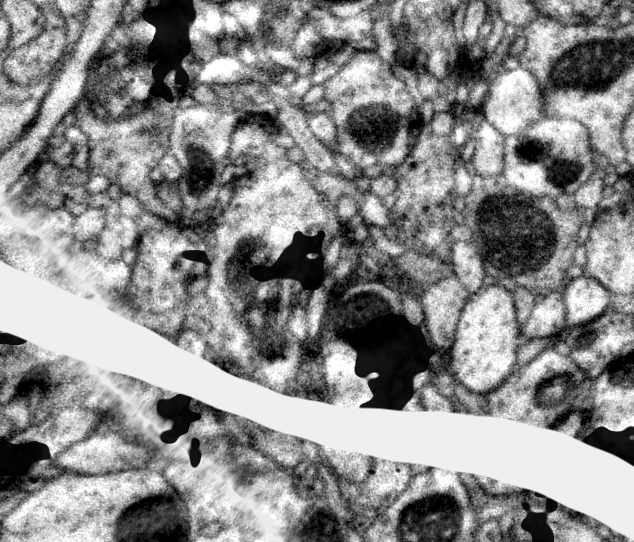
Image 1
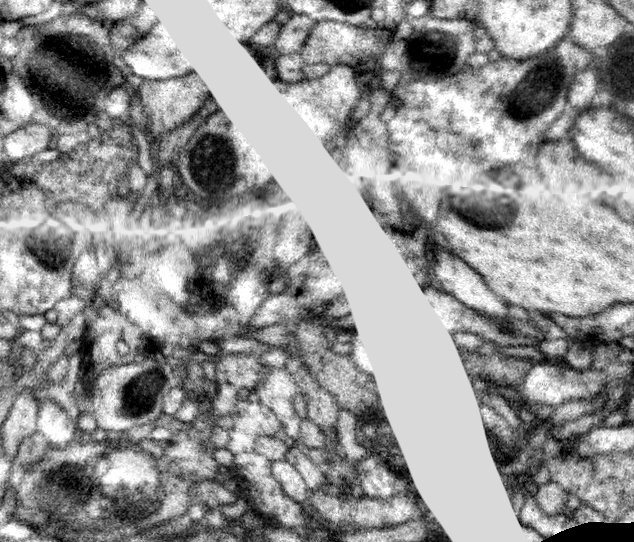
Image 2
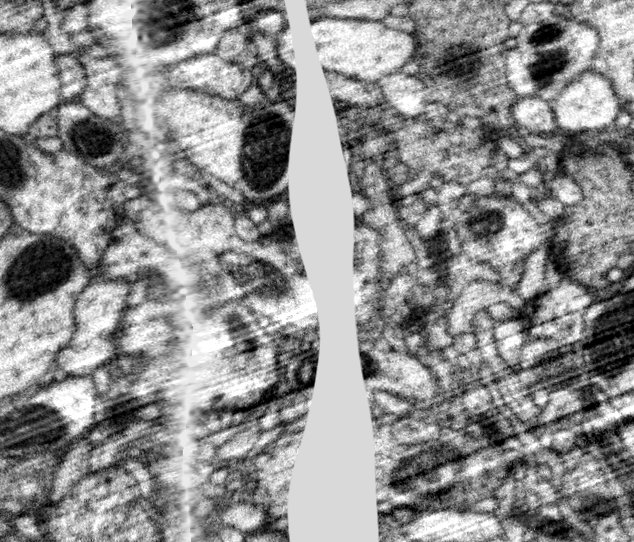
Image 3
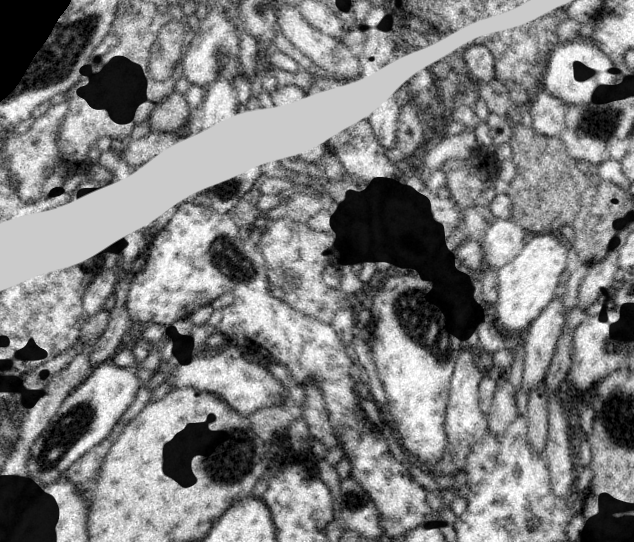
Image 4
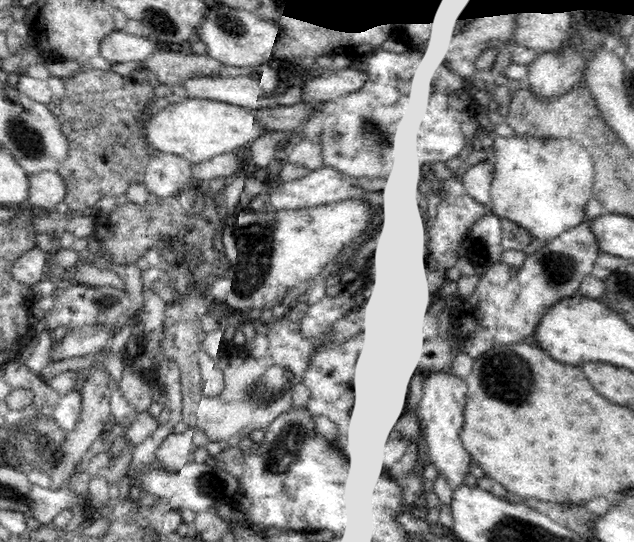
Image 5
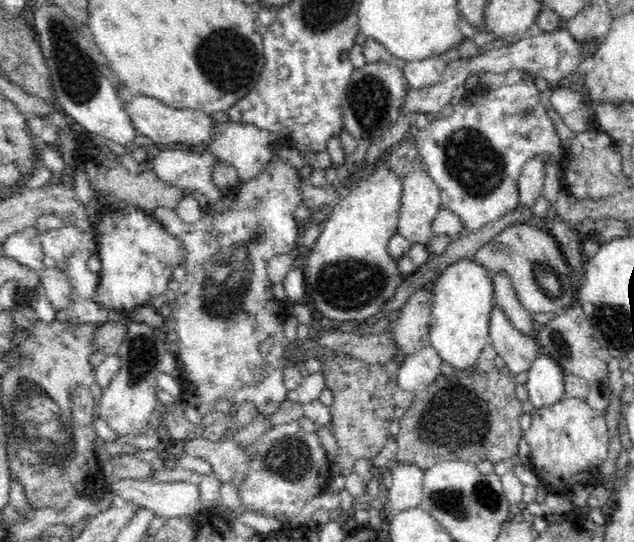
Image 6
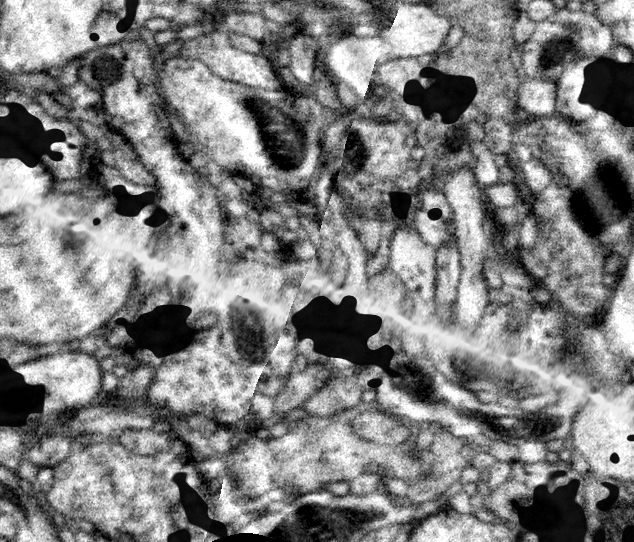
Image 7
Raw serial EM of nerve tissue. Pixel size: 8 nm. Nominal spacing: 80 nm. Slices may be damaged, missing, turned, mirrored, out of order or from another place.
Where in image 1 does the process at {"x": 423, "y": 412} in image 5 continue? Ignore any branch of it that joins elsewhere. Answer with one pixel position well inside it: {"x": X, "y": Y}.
{"x": 97, "y": 452}

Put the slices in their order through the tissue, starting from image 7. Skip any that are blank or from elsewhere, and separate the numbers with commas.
7, 4, 5, 3, 6, 1, 2

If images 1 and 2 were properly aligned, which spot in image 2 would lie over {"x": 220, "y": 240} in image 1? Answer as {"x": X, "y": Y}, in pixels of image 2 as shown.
{"x": 195, "y": 331}

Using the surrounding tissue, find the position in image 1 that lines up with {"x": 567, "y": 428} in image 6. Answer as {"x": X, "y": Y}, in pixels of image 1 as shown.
{"x": 624, "y": 261}

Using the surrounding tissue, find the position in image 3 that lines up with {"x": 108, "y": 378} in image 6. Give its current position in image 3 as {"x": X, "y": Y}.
{"x": 390, "y": 401}

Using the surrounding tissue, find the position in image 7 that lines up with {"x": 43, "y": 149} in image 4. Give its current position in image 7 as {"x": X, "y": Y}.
{"x": 235, "y": 485}

